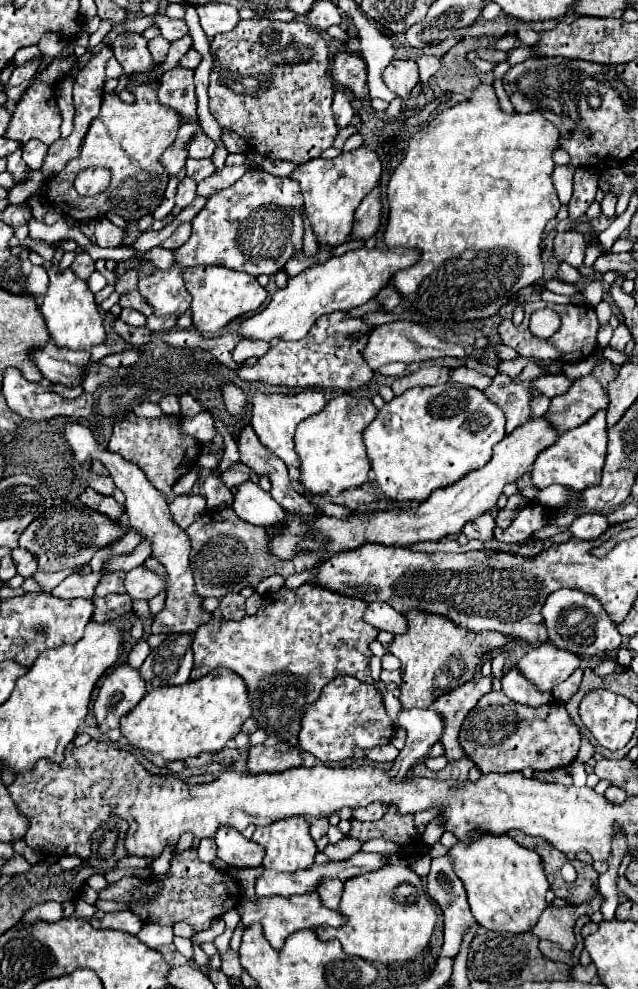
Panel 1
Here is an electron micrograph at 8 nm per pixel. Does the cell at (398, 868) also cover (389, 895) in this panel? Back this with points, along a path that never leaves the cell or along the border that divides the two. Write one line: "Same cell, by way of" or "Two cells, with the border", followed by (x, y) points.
Same cell, by way of (388, 892)

